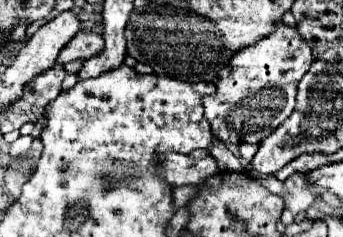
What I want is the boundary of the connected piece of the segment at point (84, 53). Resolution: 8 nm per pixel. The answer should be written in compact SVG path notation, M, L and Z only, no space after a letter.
M82 30L80 34L76 34L76 38L72 38L72 42L68 42L64 46L64 50L58 56L58 62L66 64L66 62L76 60L76 58L84 58L86 60L86 58L98 54L102 48L104 48L104 40L102 40L100 34Z

